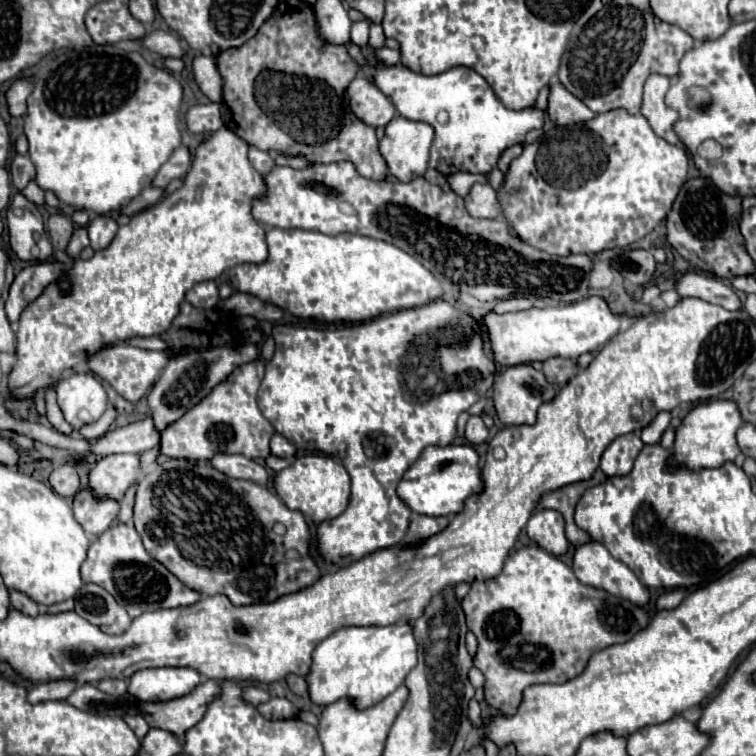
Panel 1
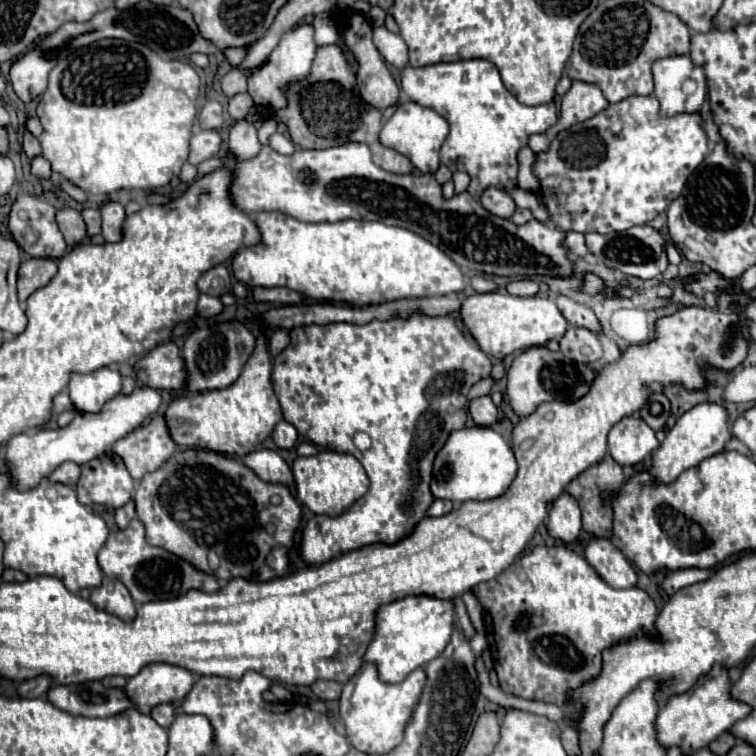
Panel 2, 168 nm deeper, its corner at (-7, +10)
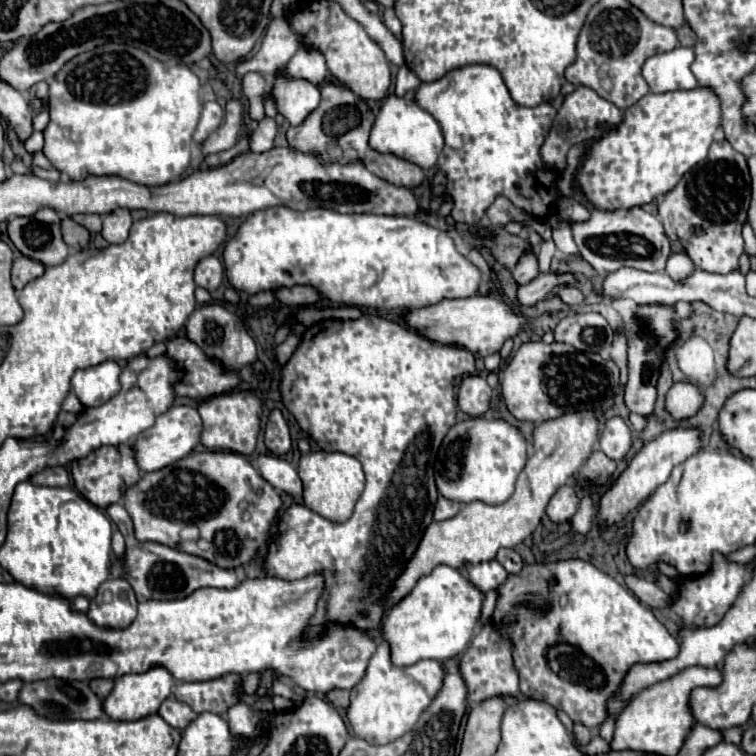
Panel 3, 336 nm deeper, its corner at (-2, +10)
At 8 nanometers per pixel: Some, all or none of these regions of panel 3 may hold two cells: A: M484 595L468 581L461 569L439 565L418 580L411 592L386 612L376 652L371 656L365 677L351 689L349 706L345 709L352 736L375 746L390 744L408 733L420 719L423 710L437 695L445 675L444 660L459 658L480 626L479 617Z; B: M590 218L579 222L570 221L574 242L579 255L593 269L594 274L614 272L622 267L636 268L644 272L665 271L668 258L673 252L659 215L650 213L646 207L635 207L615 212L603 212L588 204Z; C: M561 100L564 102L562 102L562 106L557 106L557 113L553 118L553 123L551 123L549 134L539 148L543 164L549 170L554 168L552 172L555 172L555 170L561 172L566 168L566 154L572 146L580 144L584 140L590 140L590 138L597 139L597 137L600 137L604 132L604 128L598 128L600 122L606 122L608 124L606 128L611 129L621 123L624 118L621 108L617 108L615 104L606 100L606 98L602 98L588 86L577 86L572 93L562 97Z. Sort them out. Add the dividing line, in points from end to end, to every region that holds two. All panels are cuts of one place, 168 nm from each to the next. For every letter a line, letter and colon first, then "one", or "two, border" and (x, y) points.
A: two, border (380, 638), (388, 644), (389, 659), (395, 665), (410, 665), (419, 659), (442, 662)
B: one
C: one

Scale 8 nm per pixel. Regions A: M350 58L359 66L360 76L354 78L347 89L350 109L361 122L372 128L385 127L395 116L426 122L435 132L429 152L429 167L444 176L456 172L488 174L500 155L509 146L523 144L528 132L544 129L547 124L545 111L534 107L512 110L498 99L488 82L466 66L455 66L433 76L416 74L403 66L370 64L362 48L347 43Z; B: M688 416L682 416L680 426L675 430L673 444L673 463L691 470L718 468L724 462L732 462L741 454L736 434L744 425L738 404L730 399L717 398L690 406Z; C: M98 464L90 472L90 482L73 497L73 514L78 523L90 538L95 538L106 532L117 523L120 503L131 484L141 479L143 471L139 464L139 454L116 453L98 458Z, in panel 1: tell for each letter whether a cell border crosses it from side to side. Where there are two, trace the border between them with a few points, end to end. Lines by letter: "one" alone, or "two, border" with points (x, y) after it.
A: two, border (360, 76), (367, 77), (390, 100), (398, 114)
B: one
C: two, border (85, 485), (99, 499), (112, 499), (118, 502)

